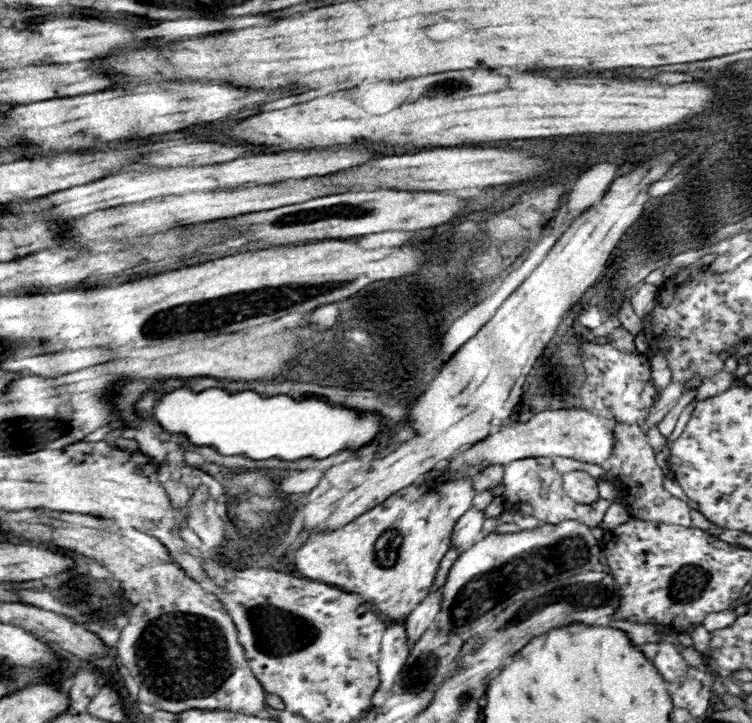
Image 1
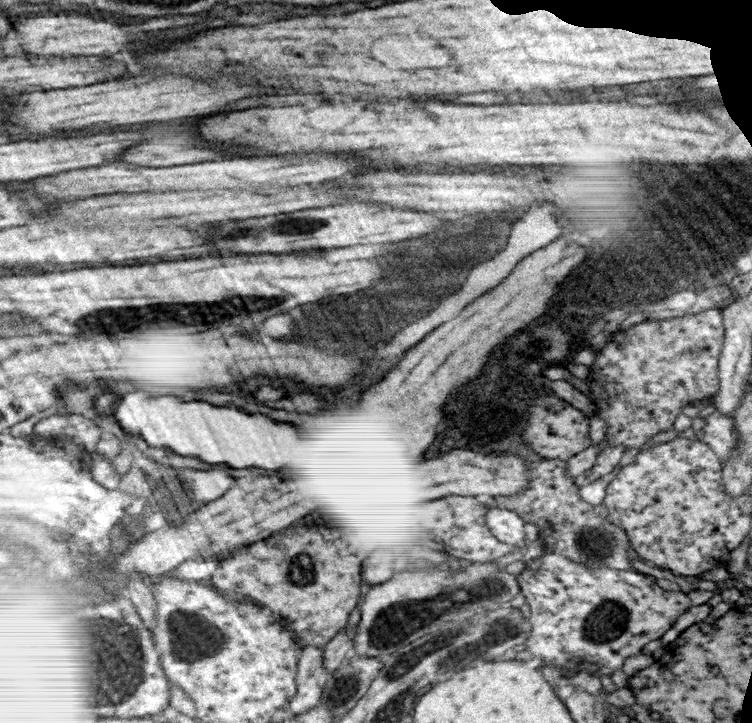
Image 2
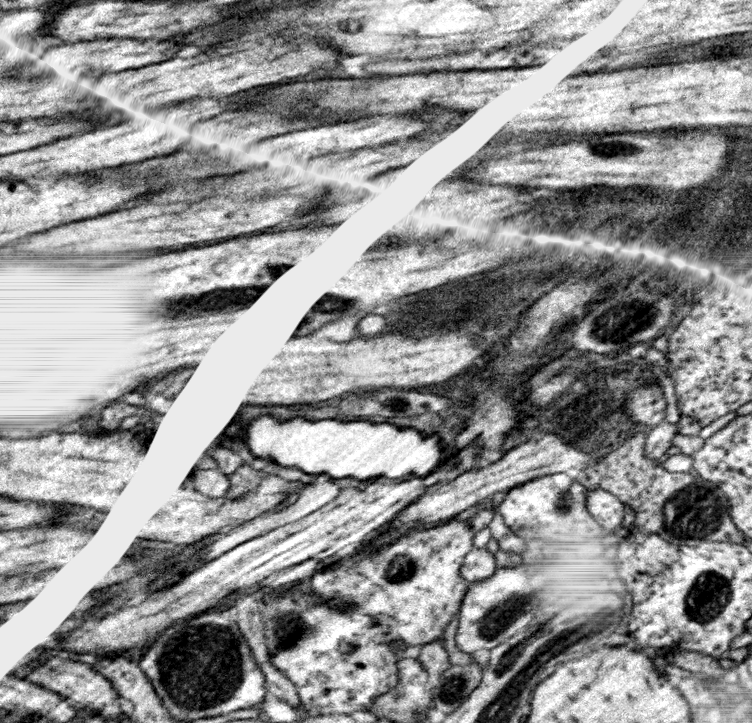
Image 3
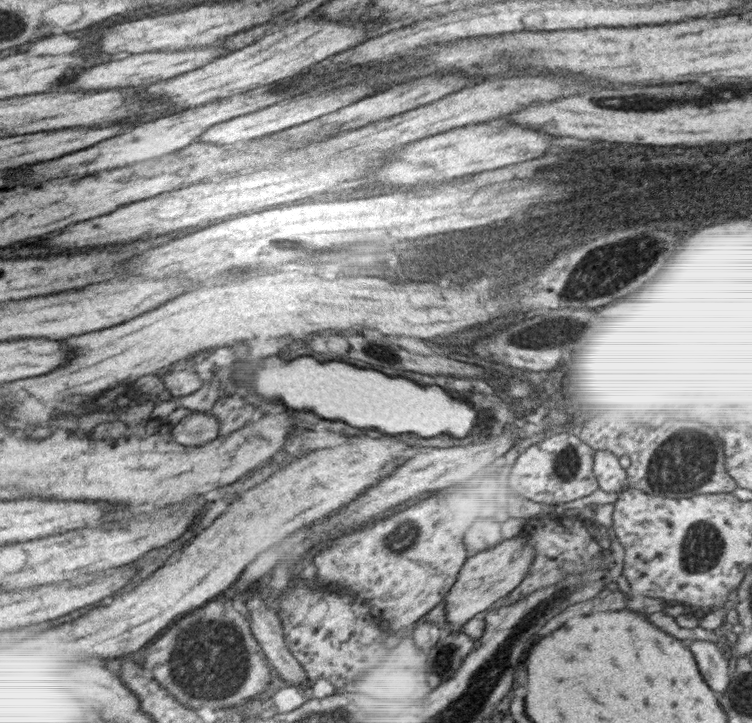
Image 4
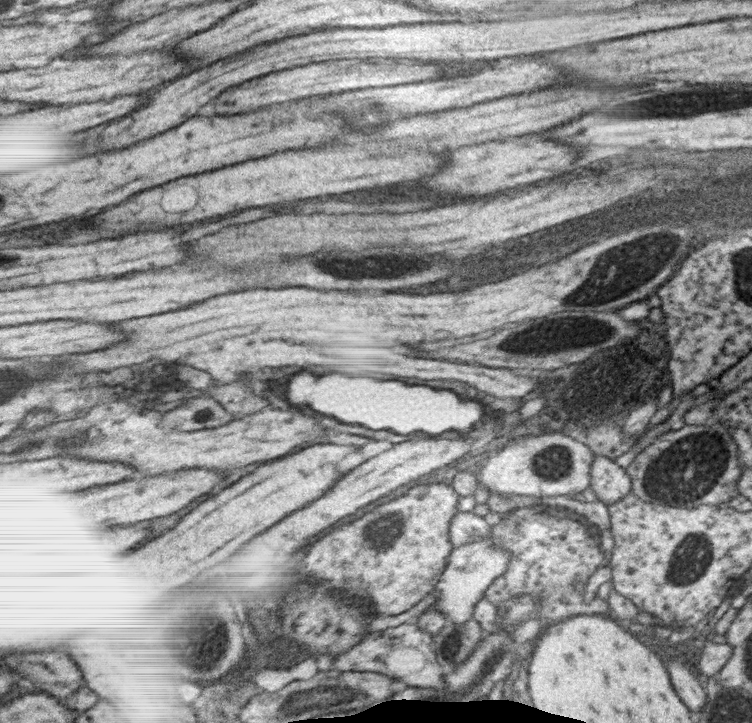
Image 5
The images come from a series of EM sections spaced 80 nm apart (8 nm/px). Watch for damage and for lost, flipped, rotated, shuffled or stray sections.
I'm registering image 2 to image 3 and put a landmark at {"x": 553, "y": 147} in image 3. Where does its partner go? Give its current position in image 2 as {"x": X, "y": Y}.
{"x": 499, "y": 172}

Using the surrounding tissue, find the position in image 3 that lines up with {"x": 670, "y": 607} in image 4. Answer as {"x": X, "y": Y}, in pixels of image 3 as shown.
{"x": 669, "y": 659}

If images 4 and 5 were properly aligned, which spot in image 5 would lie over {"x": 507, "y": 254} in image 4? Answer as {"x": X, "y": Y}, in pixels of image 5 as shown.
{"x": 524, "y": 264}

